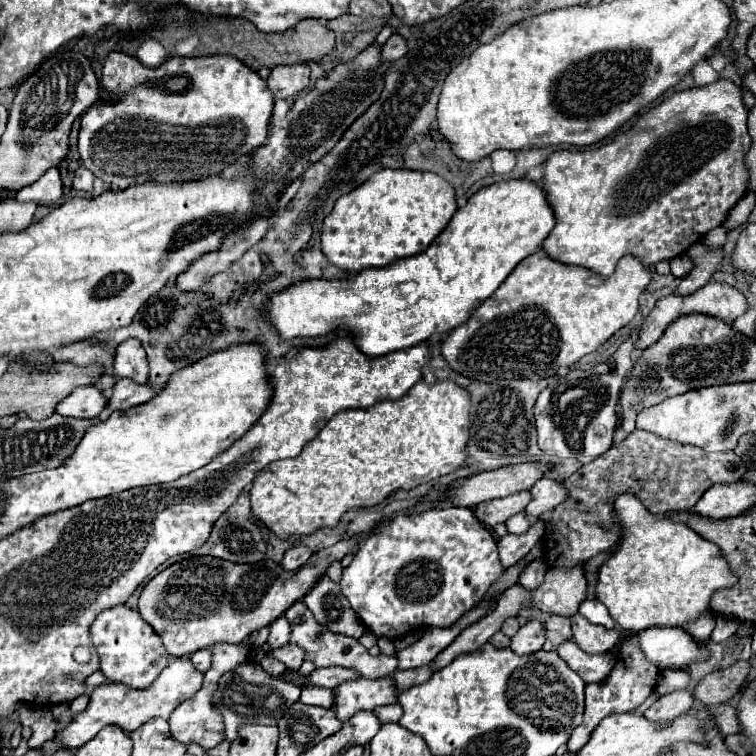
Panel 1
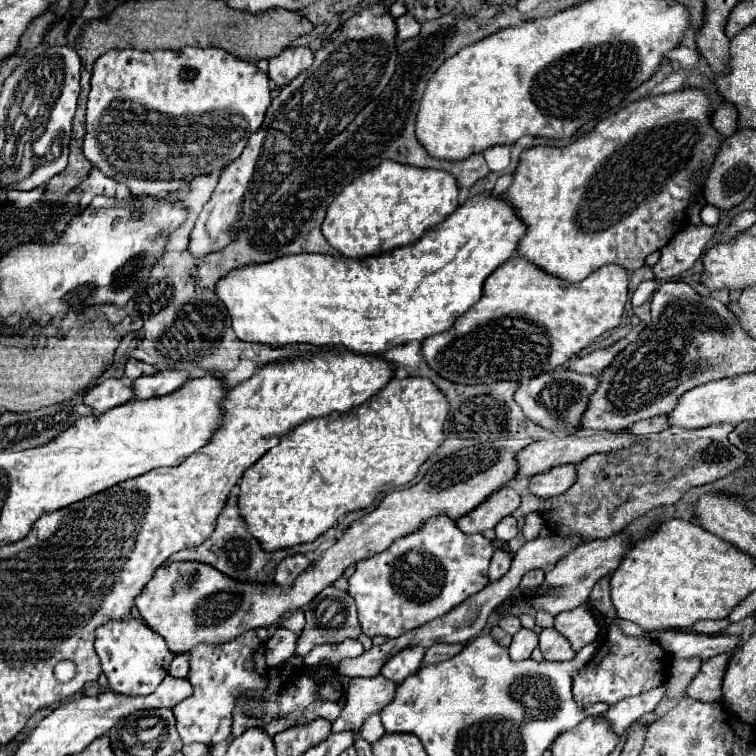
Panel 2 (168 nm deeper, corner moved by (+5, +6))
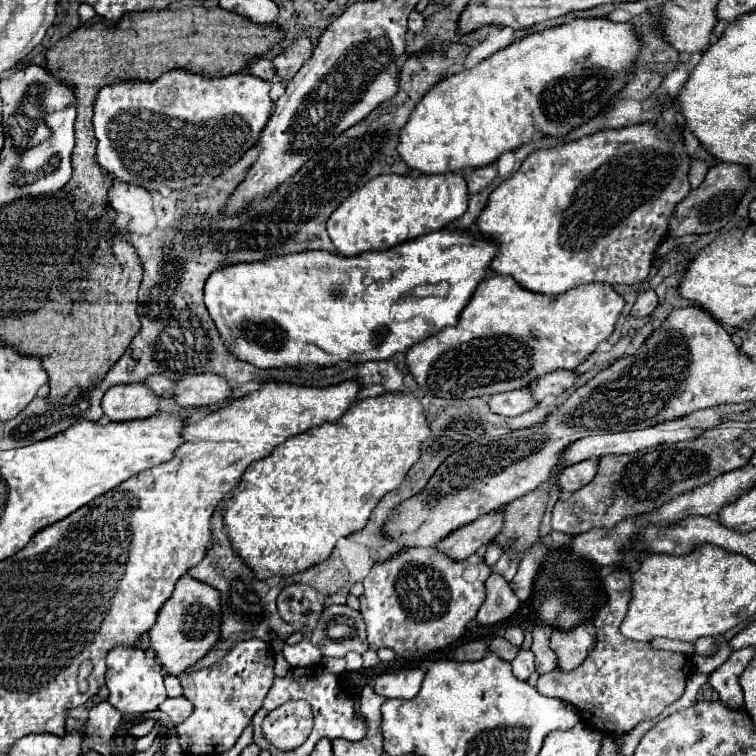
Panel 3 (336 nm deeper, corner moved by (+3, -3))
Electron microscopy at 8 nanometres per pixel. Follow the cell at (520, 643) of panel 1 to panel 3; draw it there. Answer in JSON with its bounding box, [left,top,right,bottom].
[511,650,535,680]

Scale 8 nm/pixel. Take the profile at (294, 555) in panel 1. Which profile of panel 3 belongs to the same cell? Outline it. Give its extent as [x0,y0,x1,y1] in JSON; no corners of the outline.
[277,584,323,636]

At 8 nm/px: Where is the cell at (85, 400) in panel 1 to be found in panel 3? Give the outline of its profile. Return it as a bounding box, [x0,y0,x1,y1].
[101,384,159,422]

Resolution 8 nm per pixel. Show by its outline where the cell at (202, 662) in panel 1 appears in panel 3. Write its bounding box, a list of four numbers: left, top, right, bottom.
[165,674,183,696]

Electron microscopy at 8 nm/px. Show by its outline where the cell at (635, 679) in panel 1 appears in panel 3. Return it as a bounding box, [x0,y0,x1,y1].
[537,570,691,734]

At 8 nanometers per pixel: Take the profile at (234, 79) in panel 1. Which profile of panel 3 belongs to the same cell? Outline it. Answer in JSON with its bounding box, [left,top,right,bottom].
[93,68,271,192]

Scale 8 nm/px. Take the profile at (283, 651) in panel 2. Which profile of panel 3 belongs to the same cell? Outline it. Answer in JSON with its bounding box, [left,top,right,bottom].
[283,638,321,668]

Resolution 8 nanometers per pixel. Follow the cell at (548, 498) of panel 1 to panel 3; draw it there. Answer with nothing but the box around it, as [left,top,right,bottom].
[557,460,597,492]

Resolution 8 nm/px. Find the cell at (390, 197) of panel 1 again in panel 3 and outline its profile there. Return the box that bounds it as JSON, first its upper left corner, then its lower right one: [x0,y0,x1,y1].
[327,172,467,258]

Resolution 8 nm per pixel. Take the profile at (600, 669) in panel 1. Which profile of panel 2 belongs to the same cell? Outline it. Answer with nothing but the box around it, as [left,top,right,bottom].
[539,627,575,661]

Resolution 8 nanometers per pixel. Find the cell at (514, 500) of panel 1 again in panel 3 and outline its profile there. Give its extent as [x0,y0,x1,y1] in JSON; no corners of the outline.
[437,510,503,560]

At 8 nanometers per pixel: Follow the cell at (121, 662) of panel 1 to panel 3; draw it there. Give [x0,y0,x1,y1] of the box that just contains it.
[107,646,167,714]

